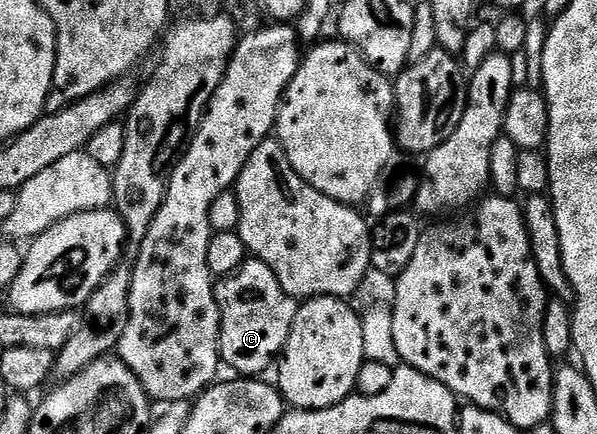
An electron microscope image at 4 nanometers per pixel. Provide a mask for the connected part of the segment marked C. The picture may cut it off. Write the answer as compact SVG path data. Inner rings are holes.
M247 261L235 274L226 275L224 278L220 280L216 284L215 287L217 293L217 308L221 310L221 361L222 364L227 368L230 367L230 372L236 373L241 377L257 377L262 373L261 371L265 371L274 366L275 360L280 356L281 352L285 349L285 342L287 341L287 337L291 333L291 325L295 321L295 317L297 316L297 308L299 306L298 300L293 299L289 296L287 292L283 289L283 285L279 285L279 281L275 277L275 273L272 269L270 269L267 264L260 261Z

